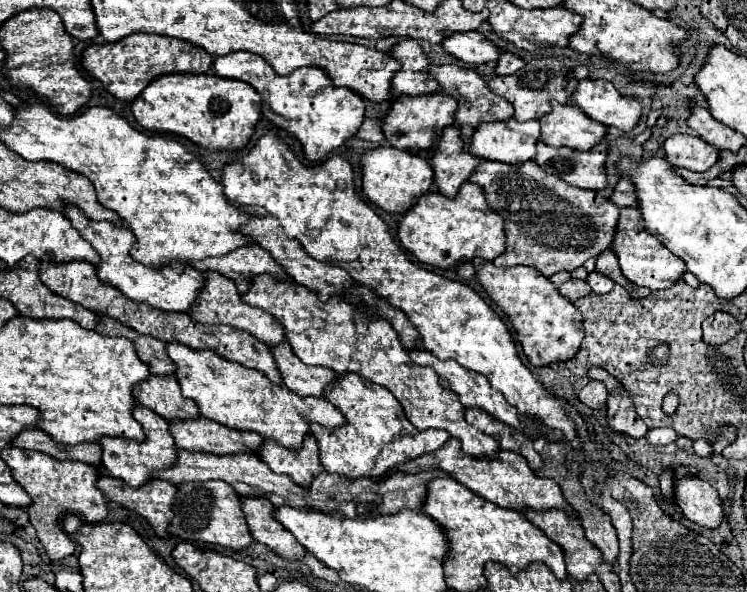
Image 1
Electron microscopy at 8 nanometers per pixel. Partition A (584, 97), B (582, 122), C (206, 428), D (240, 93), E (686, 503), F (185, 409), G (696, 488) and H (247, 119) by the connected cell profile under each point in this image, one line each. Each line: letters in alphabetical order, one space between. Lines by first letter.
A
B
C
D H
E G
F

